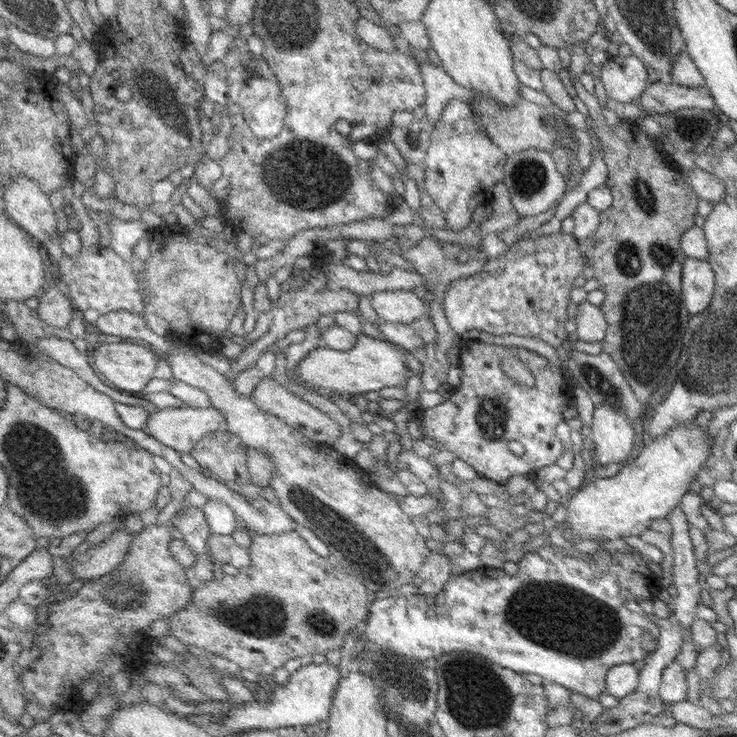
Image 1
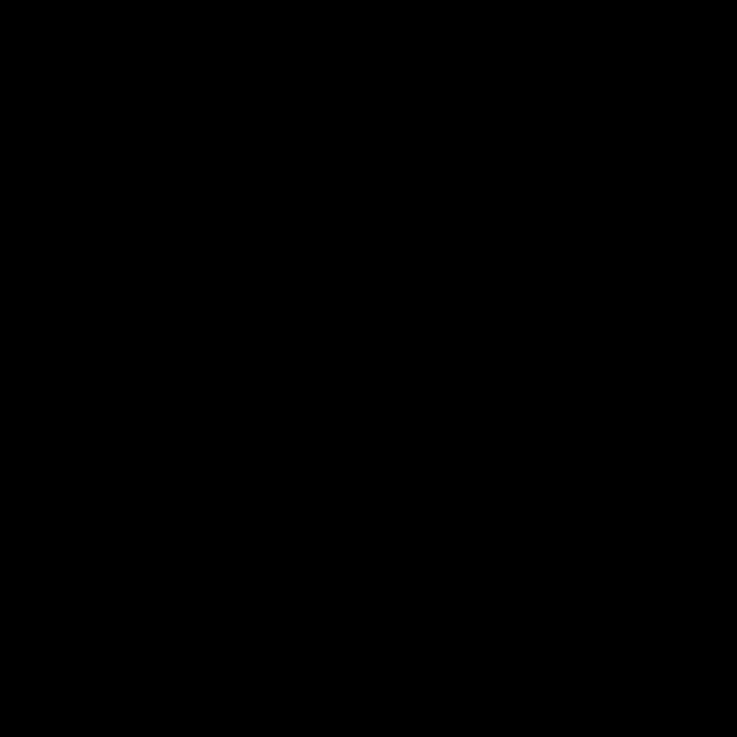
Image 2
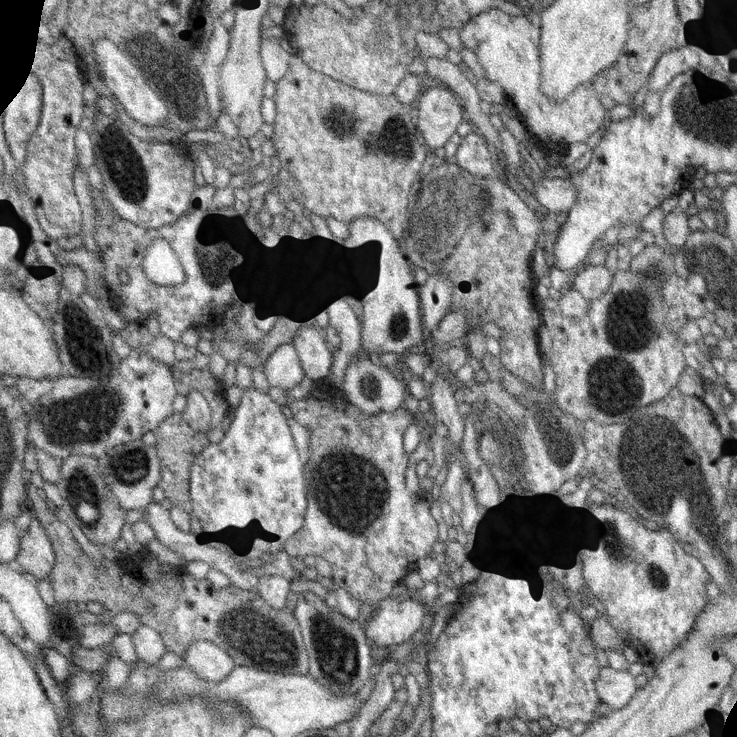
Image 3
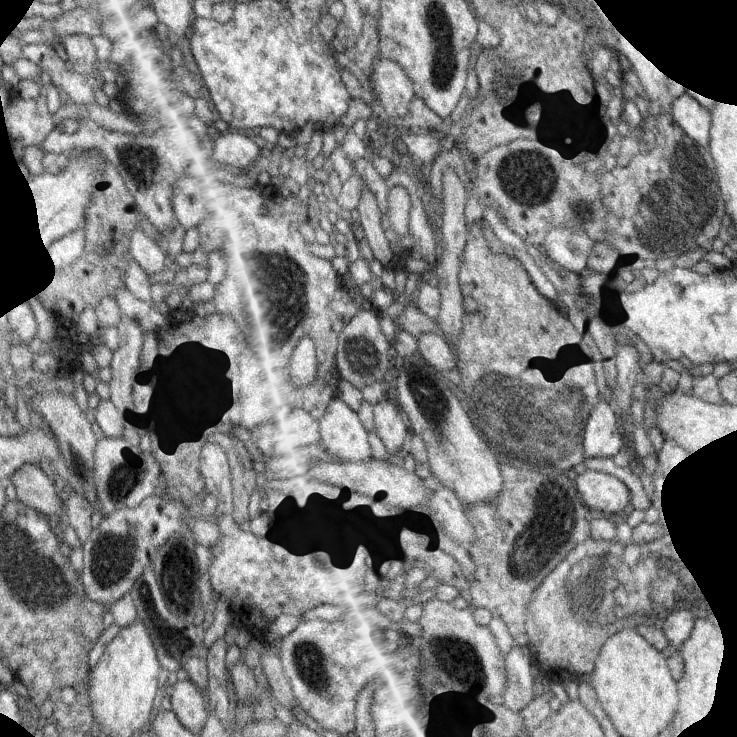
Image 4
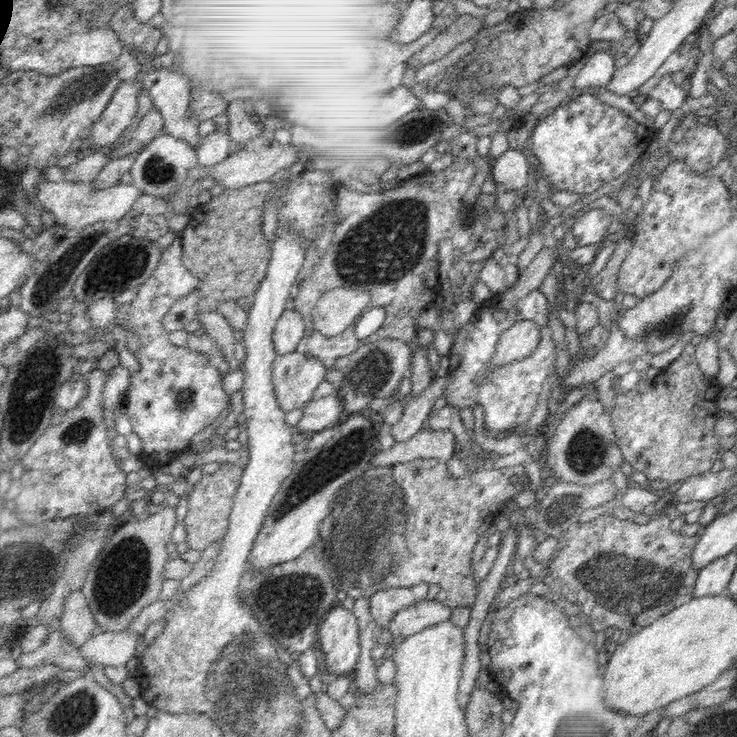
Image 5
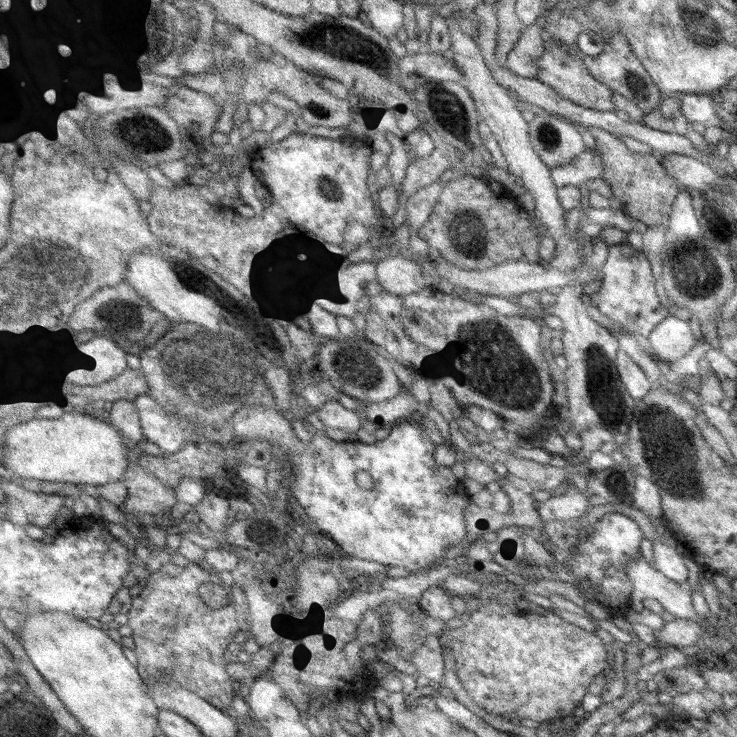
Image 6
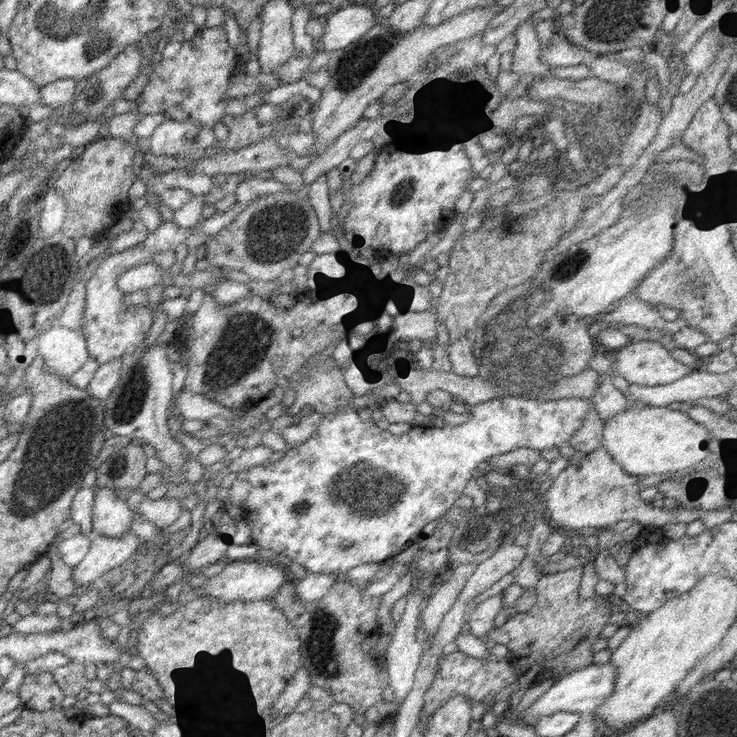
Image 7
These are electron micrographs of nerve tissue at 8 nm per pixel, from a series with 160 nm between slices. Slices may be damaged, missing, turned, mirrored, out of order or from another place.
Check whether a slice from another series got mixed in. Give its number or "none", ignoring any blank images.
none

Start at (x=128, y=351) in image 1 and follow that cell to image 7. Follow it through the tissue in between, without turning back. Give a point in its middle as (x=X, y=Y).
(x=646, y=364)

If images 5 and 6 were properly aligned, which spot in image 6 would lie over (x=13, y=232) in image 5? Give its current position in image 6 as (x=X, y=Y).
(x=474, y=3)

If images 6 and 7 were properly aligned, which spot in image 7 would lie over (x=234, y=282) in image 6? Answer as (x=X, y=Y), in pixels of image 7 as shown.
(x=494, y=287)

